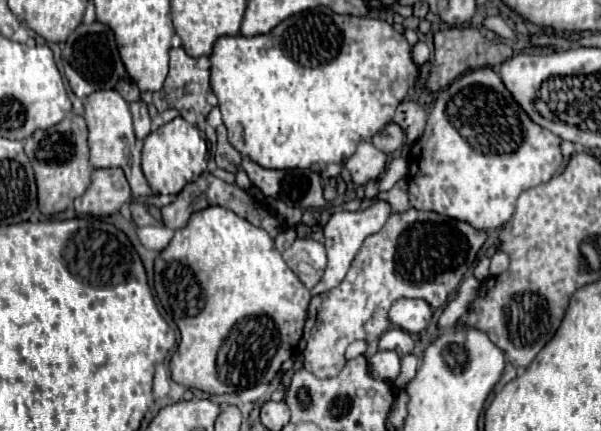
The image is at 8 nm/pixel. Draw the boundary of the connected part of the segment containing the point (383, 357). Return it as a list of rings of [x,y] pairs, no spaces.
[[[377,352],[371,360],[369,360],[369,368],[371,368],[371,374],[381,378],[381,380],[387,380],[387,382],[393,382],[399,372],[401,372],[401,360],[395,352]]]

